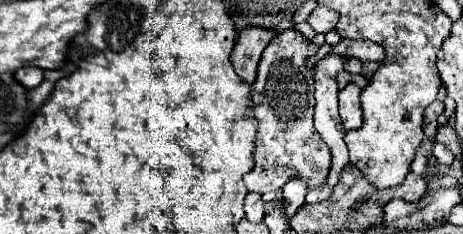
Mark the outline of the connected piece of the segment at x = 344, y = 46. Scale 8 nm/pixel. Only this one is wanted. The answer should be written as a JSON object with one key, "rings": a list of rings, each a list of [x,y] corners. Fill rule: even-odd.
{"rings":[[[341,40],[339,44],[331,46],[331,54],[353,56],[353,58],[359,58],[361,62],[365,62],[365,60],[373,60],[373,62],[383,60],[383,48],[379,48],[371,40]]]}

